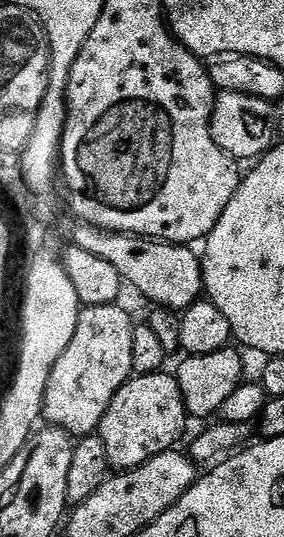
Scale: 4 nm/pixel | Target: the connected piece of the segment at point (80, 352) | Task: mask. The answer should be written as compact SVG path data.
M120 305L106 307L87 307L80 312L78 329L62 357L54 365L50 373L50 381L44 394L43 418L53 427L60 427L73 437L91 435L99 428L106 409L110 409L110 401L122 389L122 385L133 378L132 350L134 349L134 320L120 308Z

